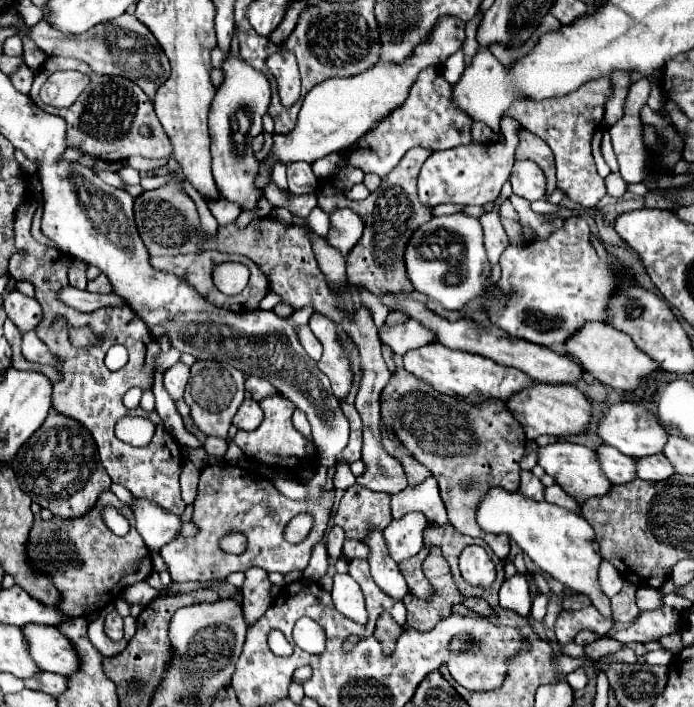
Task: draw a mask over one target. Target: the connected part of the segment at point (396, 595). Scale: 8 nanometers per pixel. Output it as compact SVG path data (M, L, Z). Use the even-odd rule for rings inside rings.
M371 527L363 543L369 547L367 561L371 565L373 581L385 593L389 593L393 599L403 599L409 589L407 589L407 583L399 571L399 565L389 557L389 549L387 549L387 541L383 537L383 531Z

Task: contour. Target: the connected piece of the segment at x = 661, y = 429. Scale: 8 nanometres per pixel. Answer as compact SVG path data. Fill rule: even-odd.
M635 403L611 405L611 409L603 417L603 421L599 423L597 431L599 431L599 435L603 437L603 441L607 445L611 445L611 447L619 449L621 453L625 453L629 457L635 457L635 459L663 453L665 441L669 439L667 427L661 425L659 419L645 405L635 405Z

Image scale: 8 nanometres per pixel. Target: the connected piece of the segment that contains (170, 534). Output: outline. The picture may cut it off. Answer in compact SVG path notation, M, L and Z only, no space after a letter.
M135 497L133 499L133 515L135 515L135 525L139 535L145 539L145 545L149 549L161 549L169 541L179 537L181 529L181 519L171 513L161 509L155 501Z

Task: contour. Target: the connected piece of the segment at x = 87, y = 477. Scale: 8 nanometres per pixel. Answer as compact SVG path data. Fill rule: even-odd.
M51 411L45 423L25 441L11 461L21 489L53 515L81 517L85 515L103 489L109 489L111 479L99 461L97 445L91 433L79 423L61 413Z

